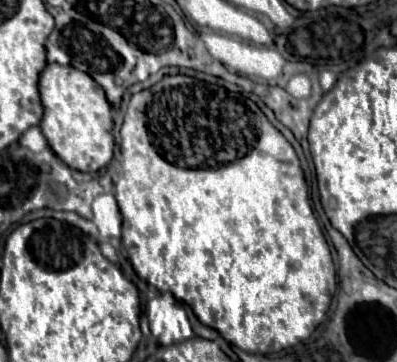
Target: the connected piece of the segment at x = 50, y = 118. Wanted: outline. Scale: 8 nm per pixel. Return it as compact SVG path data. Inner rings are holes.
M47 64L39 80L41 102L45 108L43 120L39 124L45 134L51 150L73 170L95 174L99 168L111 162L113 158L113 118L111 106L105 98L103 88L85 72L73 66Z

